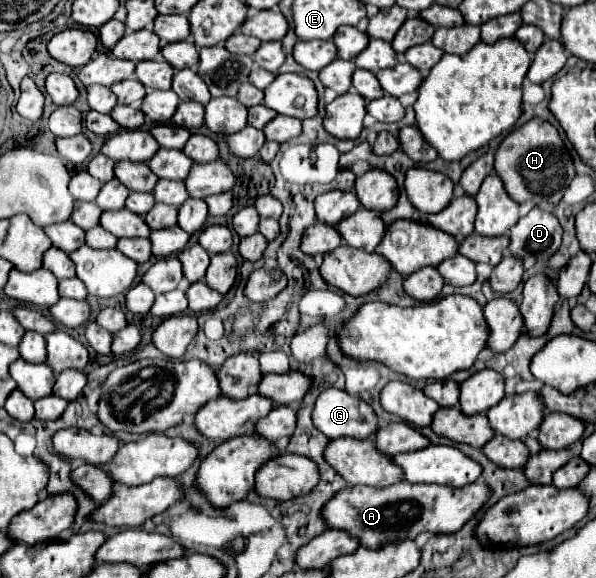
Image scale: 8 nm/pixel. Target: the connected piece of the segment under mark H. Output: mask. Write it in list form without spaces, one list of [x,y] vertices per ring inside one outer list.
[[[532,118],[524,126],[512,130],[500,144],[494,162],[496,174],[502,178],[506,192],[518,202],[532,202],[534,206],[556,206],[572,178],[576,176],[574,160],[564,146],[558,130],[542,120]]]

